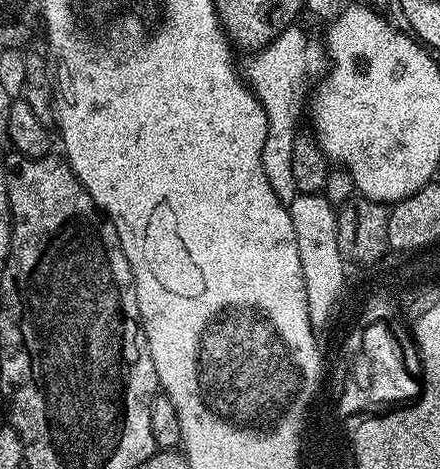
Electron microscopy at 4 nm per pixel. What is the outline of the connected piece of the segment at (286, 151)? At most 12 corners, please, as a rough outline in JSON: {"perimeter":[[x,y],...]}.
{"perimeter":[[287,26],[246,81],[267,113],[265,176],[285,204],[305,102],[307,34]]}

